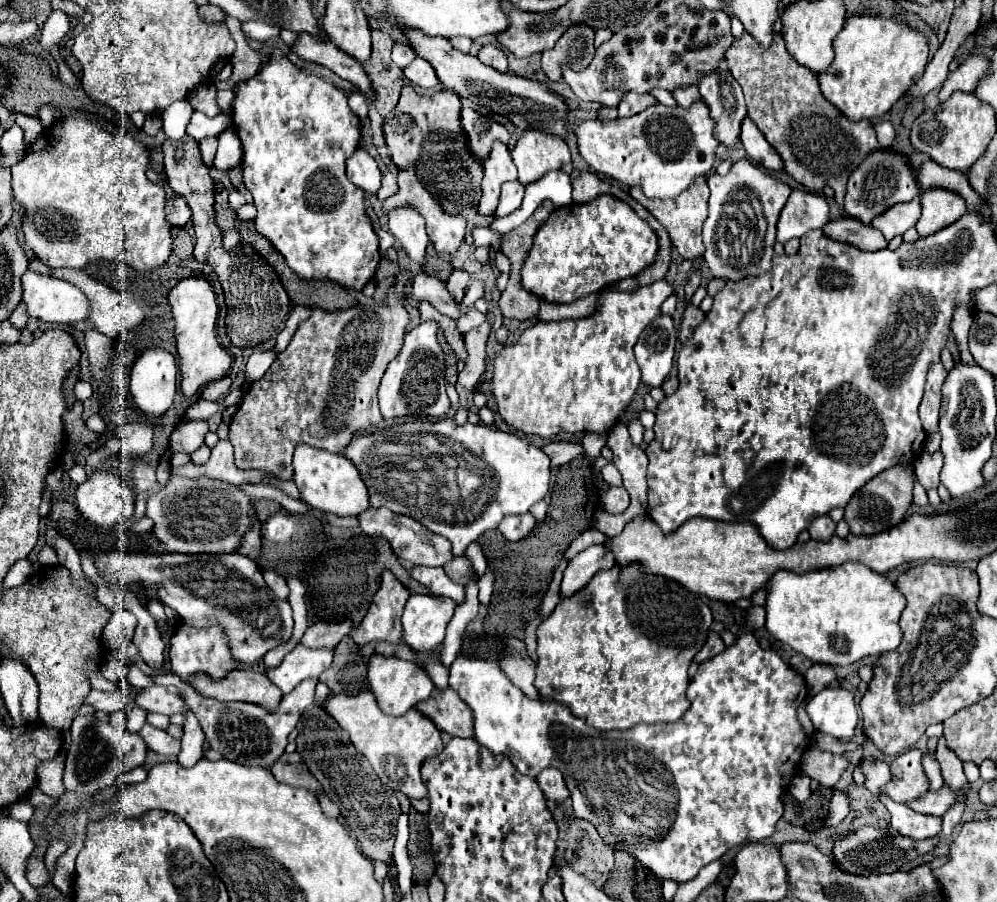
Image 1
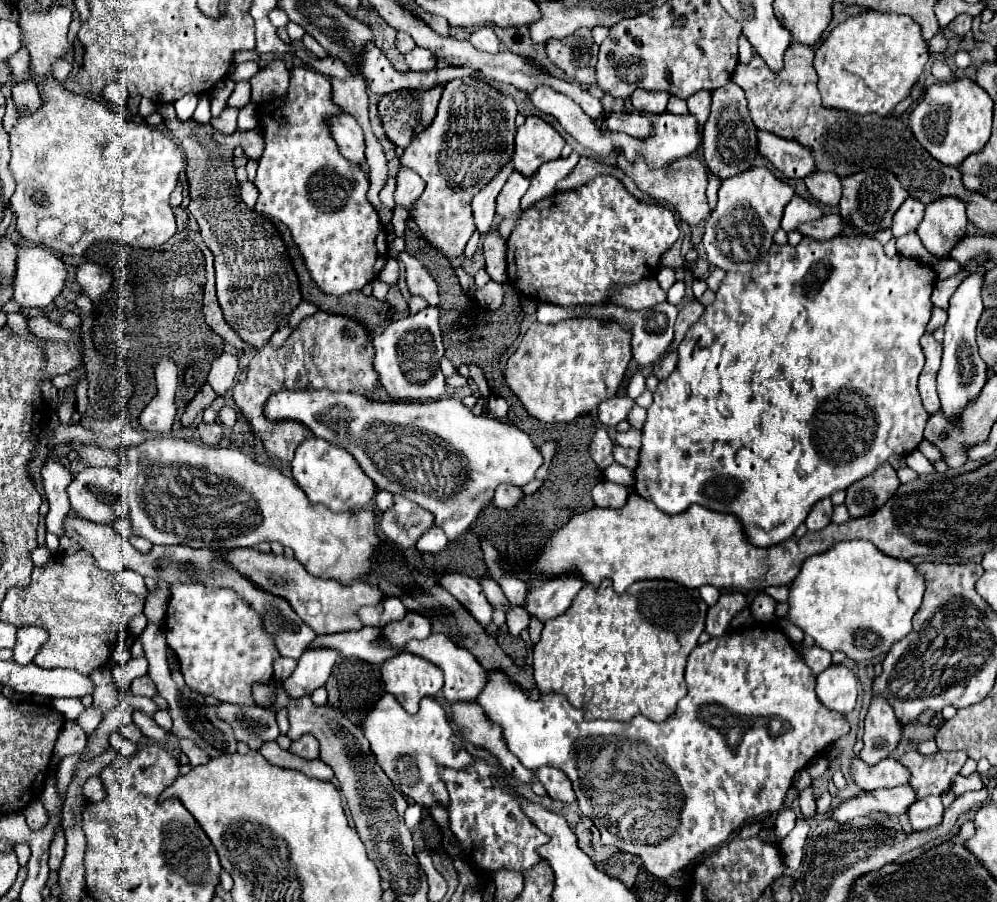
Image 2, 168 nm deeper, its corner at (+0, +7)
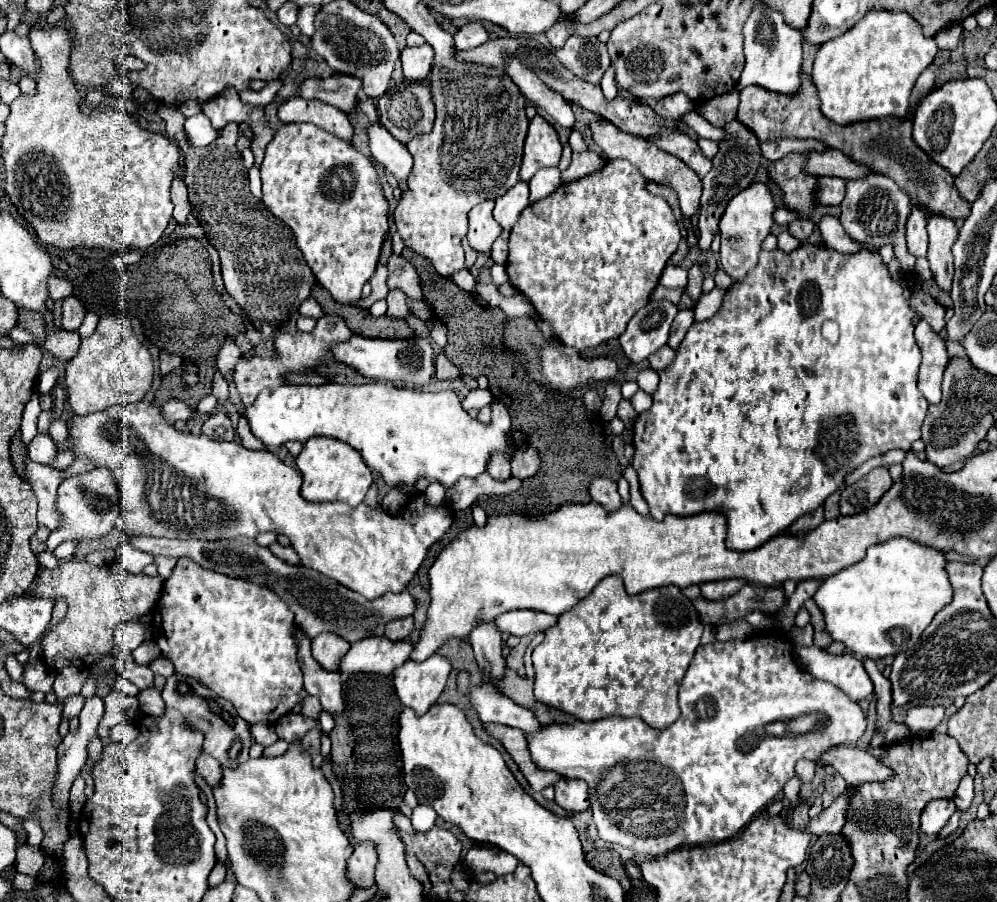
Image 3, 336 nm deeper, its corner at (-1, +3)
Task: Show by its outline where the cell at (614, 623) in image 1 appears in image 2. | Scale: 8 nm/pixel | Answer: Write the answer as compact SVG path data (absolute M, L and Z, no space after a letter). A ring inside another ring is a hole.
M605 578L599 588L585 584L579 594L575 596L573 604L569 606L569 610L563 616L557 616L555 620L545 622L545 628L541 632L541 640L535 644L533 648L533 674L535 674L535 682L537 688L541 692L559 692L563 696L567 696L569 704L575 708L583 708L585 710L585 720L619 720L619 722L627 722L631 718L635 718L637 714L653 720L653 722L663 722L667 720L673 712L677 702L687 696L687 684L683 678L683 670L685 670L685 662L687 656L693 652L693 648L697 646L699 636L705 630L705 616L707 616L707 602L701 598L697 588L685 588L683 584L671 582L671 580L639 580L635 584L631 584L623 594L617 594L613 590L613 582L609 578Z

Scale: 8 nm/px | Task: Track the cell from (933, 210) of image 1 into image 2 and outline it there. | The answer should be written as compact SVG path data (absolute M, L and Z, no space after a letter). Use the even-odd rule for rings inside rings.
M947 196L947 200L931 202L925 208L925 216L917 228L923 246L937 256L947 256L959 236L965 234L967 216L965 204L959 198Z

